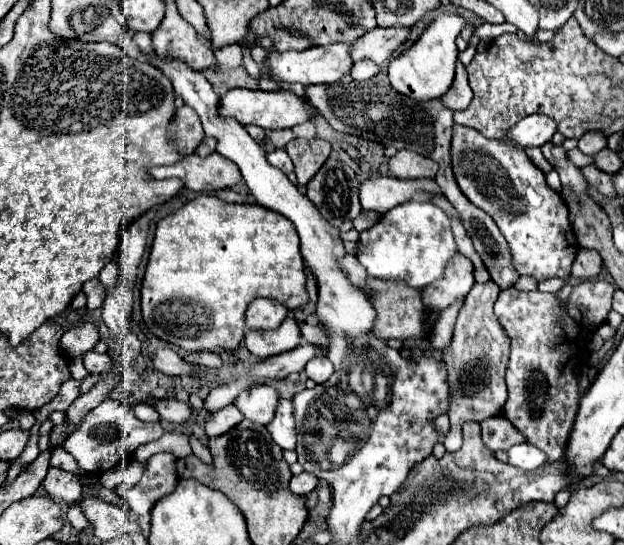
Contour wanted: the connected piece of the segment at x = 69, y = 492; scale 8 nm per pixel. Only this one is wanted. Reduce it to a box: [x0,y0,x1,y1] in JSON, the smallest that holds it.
[44,467,82,503]

